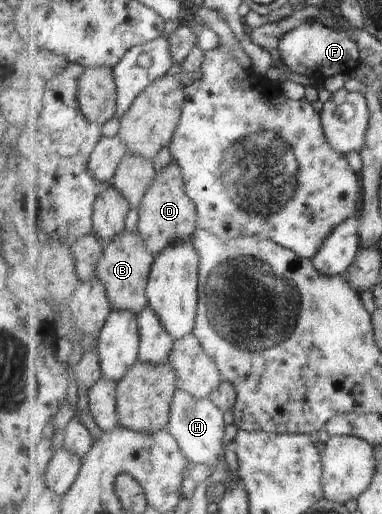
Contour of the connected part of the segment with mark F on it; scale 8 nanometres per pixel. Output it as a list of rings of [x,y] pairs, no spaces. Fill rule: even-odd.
[[[322,22],[307,23],[292,30],[283,40],[280,50],[281,62],[291,72],[316,80],[326,80],[337,74],[352,76],[361,66],[360,48],[346,30],[333,28]]]

